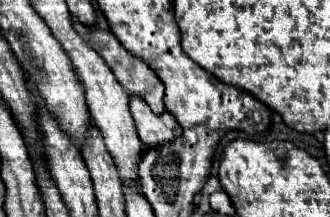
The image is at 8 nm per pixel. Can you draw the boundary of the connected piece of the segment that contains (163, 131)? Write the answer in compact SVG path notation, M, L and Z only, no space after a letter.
M131 97L129 107L137 125L137 133L147 147L173 143L177 139L177 129L181 137L181 127L173 119L173 115L169 115L167 111L163 115L155 115L149 109L149 105L143 103L139 97Z

